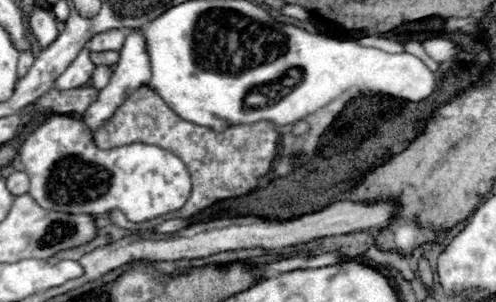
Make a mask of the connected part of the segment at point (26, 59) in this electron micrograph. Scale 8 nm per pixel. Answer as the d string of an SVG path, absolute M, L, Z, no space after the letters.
M23 50L23 52L21 52L21 56L19 56L19 66L17 66L19 76L25 76L25 74L27 74L27 70L29 70L31 64L33 64L33 60L35 60L33 52L29 52L29 50Z

